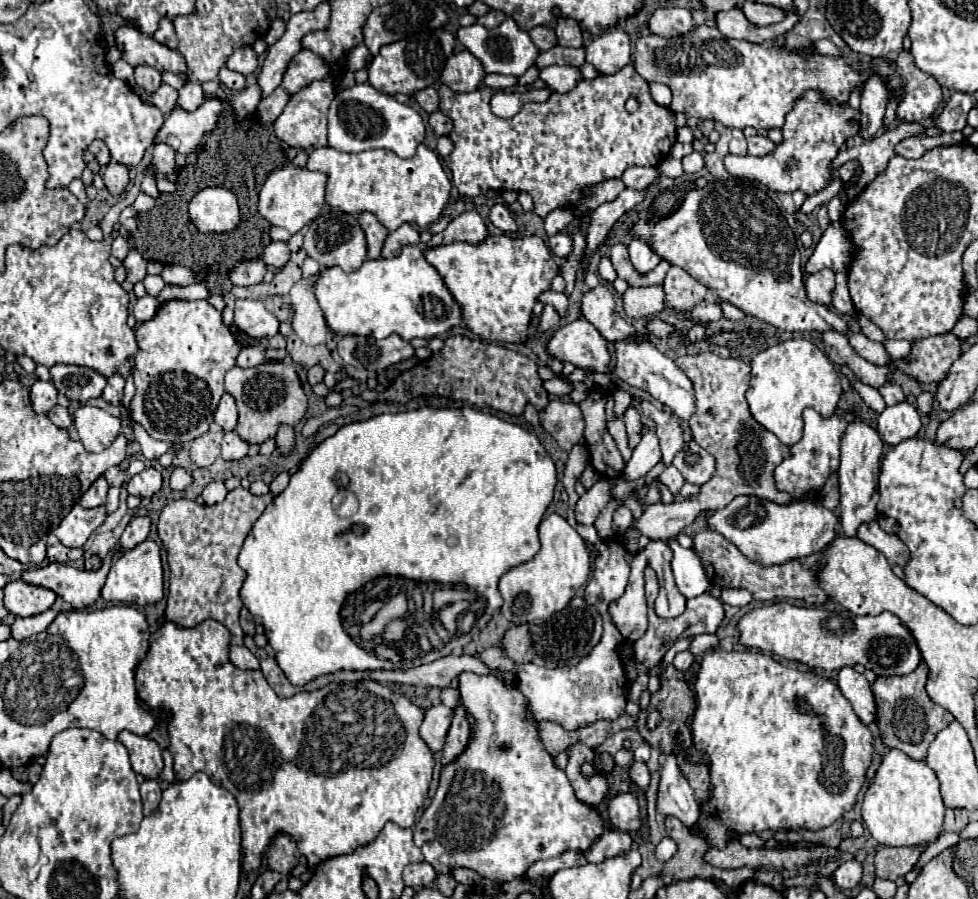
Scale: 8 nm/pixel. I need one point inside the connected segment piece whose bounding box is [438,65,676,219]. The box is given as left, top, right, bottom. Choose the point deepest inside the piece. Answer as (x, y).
(552, 150)

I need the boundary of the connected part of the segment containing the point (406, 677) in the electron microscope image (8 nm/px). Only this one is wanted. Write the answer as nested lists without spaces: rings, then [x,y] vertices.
[[[448,655],[448,657],[442,657],[434,663],[420,665],[416,669],[408,669],[408,671],[400,671],[400,683],[426,685],[426,687],[446,687],[462,671],[472,671],[478,675],[494,675],[496,679],[508,683],[502,669],[492,669],[486,663],[482,663],[478,657],[470,657],[470,655],[460,655],[460,657]]]

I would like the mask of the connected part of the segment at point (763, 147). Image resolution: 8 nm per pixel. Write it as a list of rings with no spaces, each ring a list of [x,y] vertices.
[[[760,135],[748,137],[746,141],[748,141],[748,155],[756,155],[756,157],[770,155],[774,151],[774,147],[776,147],[768,137],[760,137]]]

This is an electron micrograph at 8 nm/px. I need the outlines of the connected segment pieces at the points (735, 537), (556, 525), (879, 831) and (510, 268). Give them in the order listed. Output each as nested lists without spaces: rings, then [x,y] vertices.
[[[738,495],[726,507],[706,511],[704,523],[708,529],[734,543],[750,561],[760,565],[780,565],[782,561],[816,555],[836,537],[838,529],[838,517],[820,501],[778,505],[750,495]]]
[[[552,513],[544,517],[538,525],[538,539],[540,551],[536,553],[536,557],[512,567],[500,579],[500,595],[504,599],[500,611],[508,621],[516,625],[530,623],[534,619],[546,619],[564,609],[590,575],[590,553],[586,541],[562,515]]]
[[[888,749],[882,755],[862,801],[862,819],[870,835],[886,847],[930,845],[940,837],[944,811],[946,807],[940,797],[936,773],[924,761],[914,761],[900,749]]]
[[[488,235],[478,245],[458,241],[428,249],[424,257],[442,275],[462,309],[466,327],[474,335],[496,343],[526,343],[538,295],[548,291],[552,279],[560,273],[550,249],[536,235]]]

